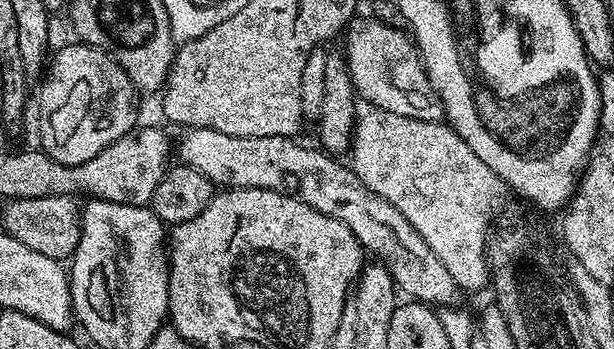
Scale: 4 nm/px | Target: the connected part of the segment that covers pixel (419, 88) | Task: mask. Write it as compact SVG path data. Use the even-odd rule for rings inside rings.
M354 17L344 31L343 53L349 66L356 97L362 103L378 110L395 112L395 116L411 116L429 122L429 116L437 116L437 108L429 108L429 77L421 63L416 45L404 29L396 30L377 18ZM362 98L362 99L361 99Z

